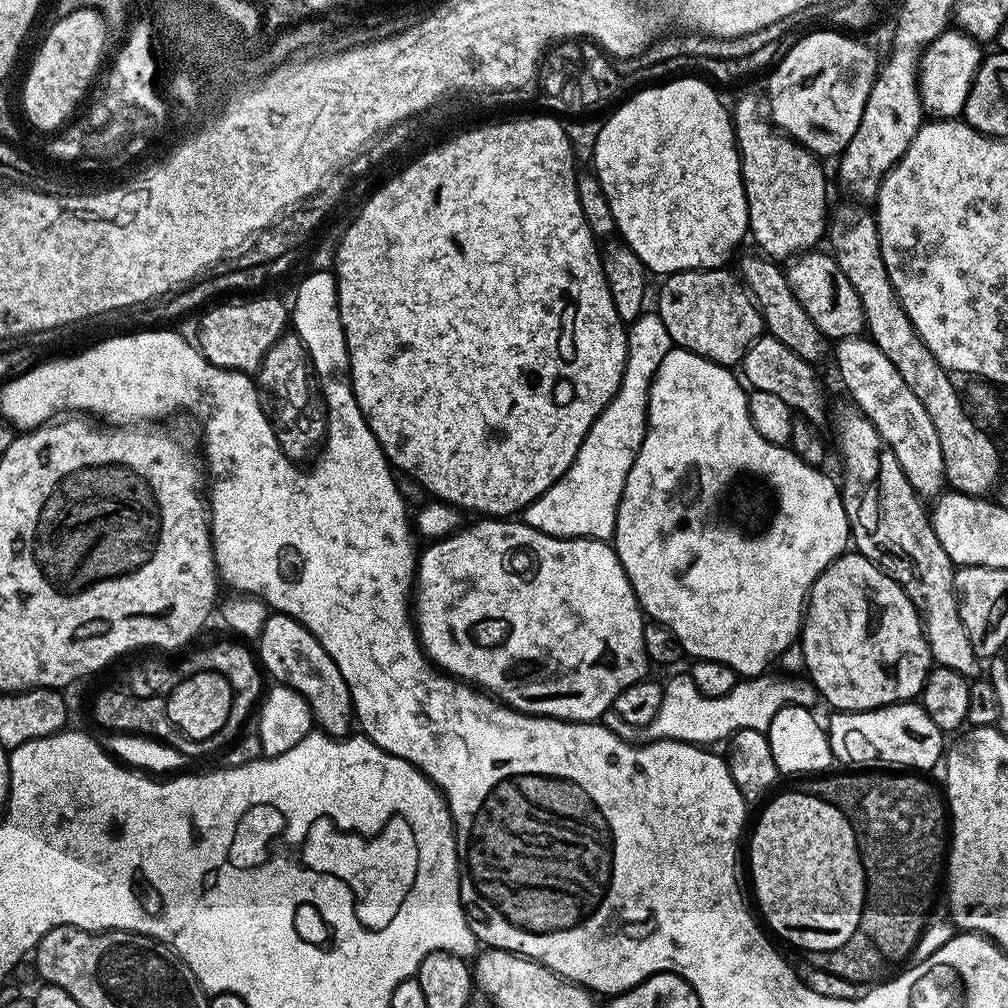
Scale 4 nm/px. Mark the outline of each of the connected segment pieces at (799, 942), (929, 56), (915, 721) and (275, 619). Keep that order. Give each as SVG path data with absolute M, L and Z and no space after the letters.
M793 790L793 792L784 792L781 796L775 796L773 795L763 805L763 807L765 806L764 813L761 814L760 821L757 822L756 829L752 832L752 884L756 887L756 900L760 903L761 913L759 912L759 915L762 920L762 915L764 915L765 921L763 920L763 923L769 929L772 927L782 939L789 940L794 947L805 948L806 951L813 952L813 954L829 952L838 946L842 946L850 938L850 934L856 932L860 916L865 910L864 867L860 864L860 851L856 848L856 835L852 829L852 823L848 821L848 817L839 808L835 808L833 804L827 804L825 800L807 792Z
M961 30L944 32L924 49L918 65L918 83L920 85L920 101L929 117L938 120L955 120L966 106L966 98L970 94L970 86L974 82L980 62L986 52L982 50L981 41L973 39Z
M897 702L865 712L836 710L831 715L826 720L826 731L832 759L837 765L859 766L864 770L891 766L896 770L915 770L920 774L928 774L936 763L941 763L945 755L946 734L934 726L934 718L926 714L924 705L919 702Z
M269 615L268 619L264 621L264 630L260 634L258 647L260 647L260 652L258 648L258 660L263 671L267 675L269 672L274 678L273 681L285 684L287 688L292 688L298 694L302 694L302 698L306 698L312 711L312 719L318 725L319 731L323 732L325 736L337 738L347 737L353 731L352 695L338 670L338 666L330 658L330 654L326 654L326 650L321 644L293 616Z

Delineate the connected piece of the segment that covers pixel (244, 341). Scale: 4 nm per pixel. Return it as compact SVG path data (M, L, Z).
M260 296L257 300L244 300L241 304L224 304L221 308L212 308L200 320L200 329L194 335L195 343L214 366L229 368L235 372L249 374L259 373L260 364L266 358L270 346L278 337L284 335L290 324L290 308L287 303L283 304L276 296Z

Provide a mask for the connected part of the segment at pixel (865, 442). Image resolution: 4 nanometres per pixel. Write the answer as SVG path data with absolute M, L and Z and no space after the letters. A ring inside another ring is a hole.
M855 404L838 405L836 420L840 452L844 455L848 484L852 487L852 492L845 491L843 497L855 551L873 560L891 580L898 581L904 588L920 615L933 661L941 668L958 670L963 676L979 677L982 660L974 654L974 646L970 646L966 626L962 626L958 614L954 565L935 537L929 509L926 506L924 509L925 501L910 486L898 458L894 458L892 447Z

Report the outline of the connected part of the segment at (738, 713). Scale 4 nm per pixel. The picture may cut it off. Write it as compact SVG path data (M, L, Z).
M761 674L741 679L722 698L710 698L694 686L691 675L676 676L664 684L662 706L658 706L658 714L654 714L654 722L646 729L647 739L681 740L687 744L716 746L716 743L727 741L738 730L758 730L767 733L772 727L778 710L788 704L815 709L818 704L818 693L807 678L797 678L792 674Z

